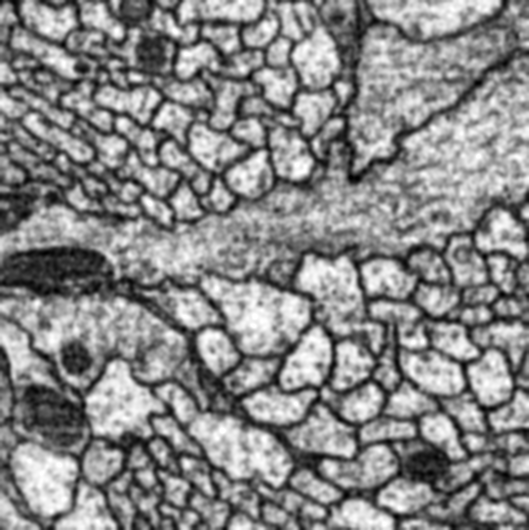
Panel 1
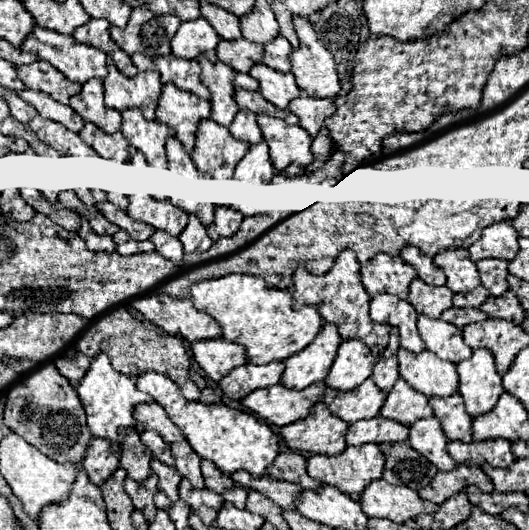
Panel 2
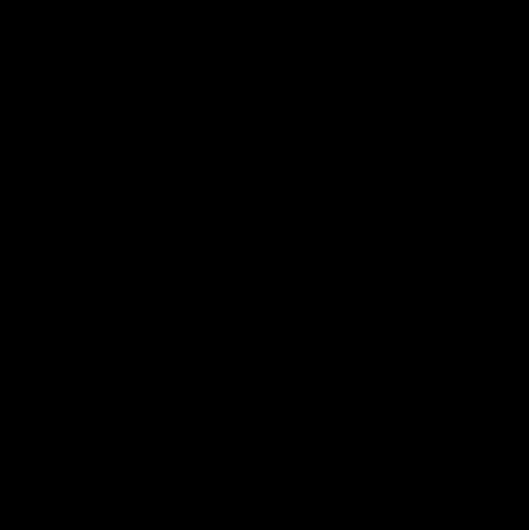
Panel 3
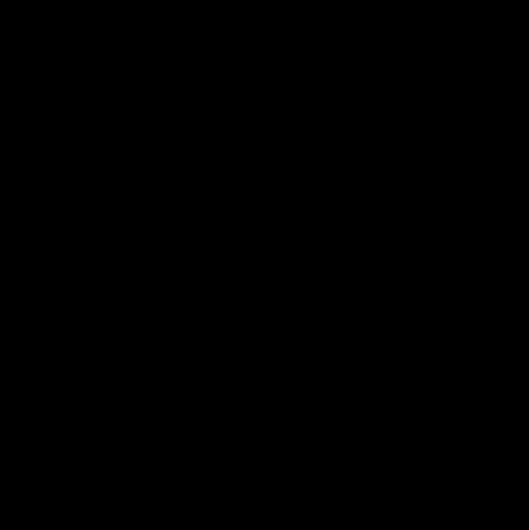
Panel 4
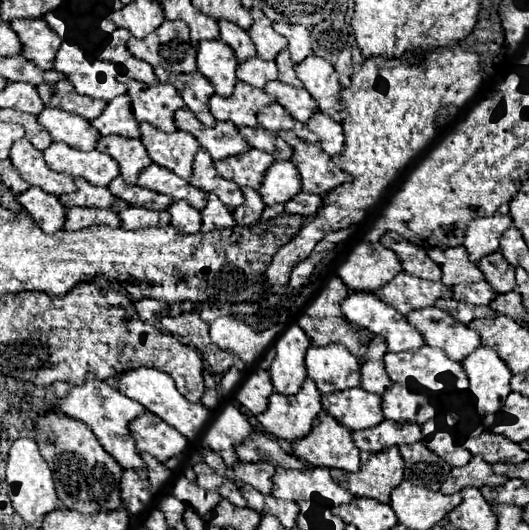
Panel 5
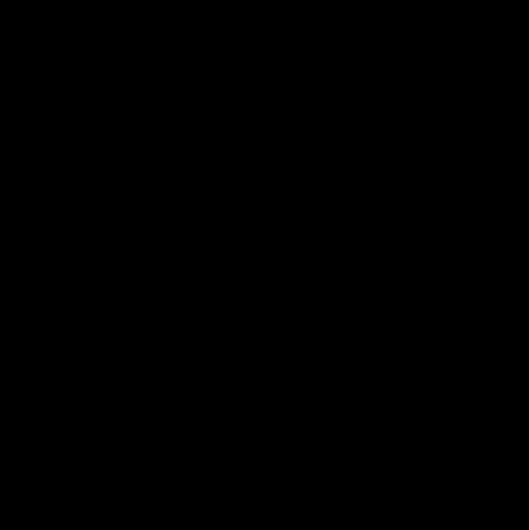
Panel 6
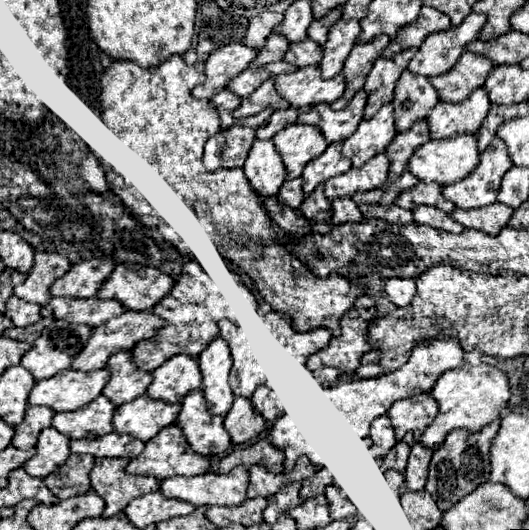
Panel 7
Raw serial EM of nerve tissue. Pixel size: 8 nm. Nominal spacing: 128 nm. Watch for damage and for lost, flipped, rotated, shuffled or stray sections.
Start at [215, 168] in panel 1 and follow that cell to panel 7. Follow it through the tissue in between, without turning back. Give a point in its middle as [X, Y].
[300, 145]

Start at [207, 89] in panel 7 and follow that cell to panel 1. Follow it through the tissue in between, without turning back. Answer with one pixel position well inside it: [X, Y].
[317, 63]

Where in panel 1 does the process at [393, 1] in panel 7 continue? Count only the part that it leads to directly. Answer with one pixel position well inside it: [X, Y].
[144, 50]

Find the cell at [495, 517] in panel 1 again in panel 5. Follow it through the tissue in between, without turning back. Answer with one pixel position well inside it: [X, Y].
[509, 523]

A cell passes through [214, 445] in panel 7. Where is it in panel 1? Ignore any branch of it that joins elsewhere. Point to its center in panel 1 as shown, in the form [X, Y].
[269, 407]

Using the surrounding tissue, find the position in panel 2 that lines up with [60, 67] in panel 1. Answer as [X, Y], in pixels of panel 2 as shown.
[63, 61]

